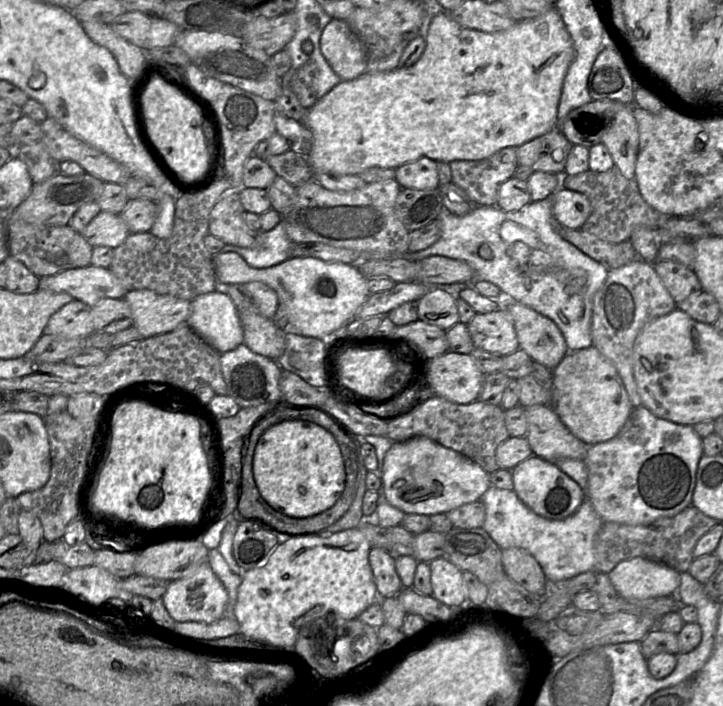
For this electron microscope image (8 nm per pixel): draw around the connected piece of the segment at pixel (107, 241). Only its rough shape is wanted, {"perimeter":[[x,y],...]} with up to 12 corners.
{"perimeter":[[101,211],[81,235],[115,249],[130,231],[119,214]]}

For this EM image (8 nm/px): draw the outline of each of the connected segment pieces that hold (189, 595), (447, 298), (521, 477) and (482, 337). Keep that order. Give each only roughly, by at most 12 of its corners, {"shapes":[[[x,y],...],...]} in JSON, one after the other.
{"shapes":[[[209,563],[170,581],[162,600],[175,621],[211,623],[228,594]],[[434,287],[417,301],[418,319],[448,330],[457,295]],[[532,455],[511,470],[534,513],[563,520],[586,499],[555,462]],[[504,306],[466,326],[476,349],[501,357],[519,349]]]}

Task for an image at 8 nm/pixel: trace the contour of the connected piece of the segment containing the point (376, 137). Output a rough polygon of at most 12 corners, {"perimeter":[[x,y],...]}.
{"perimeter":[[555,6],[440,10],[412,66],[307,110],[315,173],[482,160],[557,128]]}

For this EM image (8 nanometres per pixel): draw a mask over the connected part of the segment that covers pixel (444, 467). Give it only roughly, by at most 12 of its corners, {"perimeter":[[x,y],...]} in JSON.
{"perimeter":[[425,436],[393,442],[380,472],[405,514],[448,513],[491,486]]}

